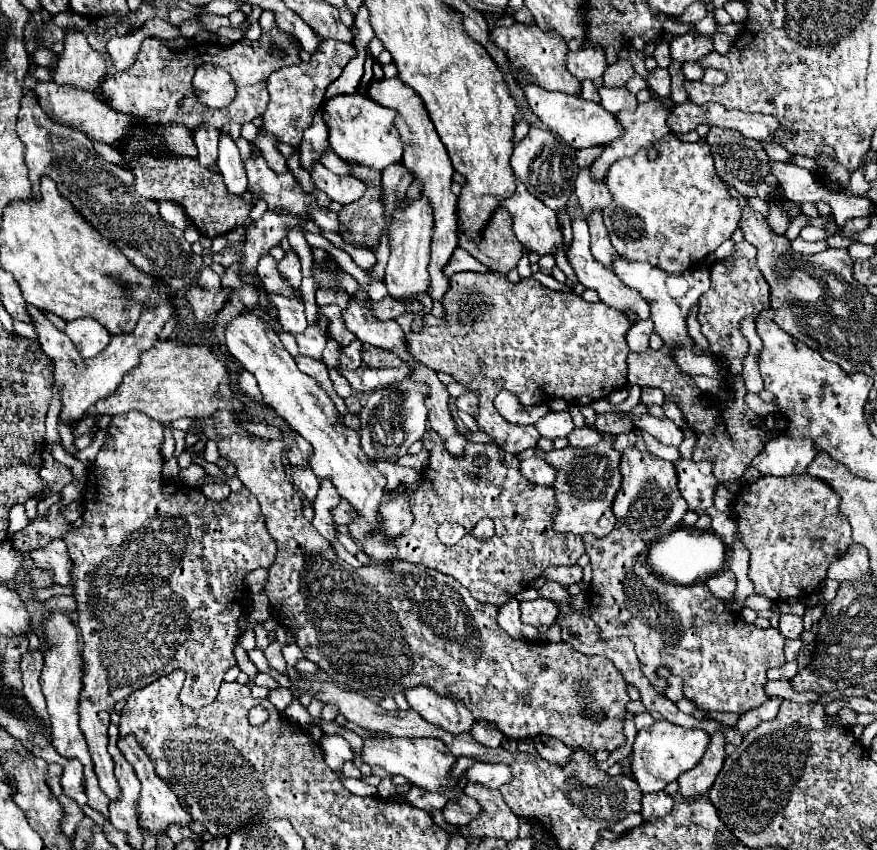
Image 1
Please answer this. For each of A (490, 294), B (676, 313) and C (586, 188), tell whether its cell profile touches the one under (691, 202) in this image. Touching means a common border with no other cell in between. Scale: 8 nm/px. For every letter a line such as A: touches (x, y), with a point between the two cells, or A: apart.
A: apart
B: touches (657, 266)
C: touches (609, 194)

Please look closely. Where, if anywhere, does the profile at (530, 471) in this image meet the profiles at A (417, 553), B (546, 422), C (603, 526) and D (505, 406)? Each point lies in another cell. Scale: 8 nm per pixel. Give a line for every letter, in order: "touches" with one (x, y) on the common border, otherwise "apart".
A: touches (528, 480)
B: apart
C: touches (553, 468)
D: apart

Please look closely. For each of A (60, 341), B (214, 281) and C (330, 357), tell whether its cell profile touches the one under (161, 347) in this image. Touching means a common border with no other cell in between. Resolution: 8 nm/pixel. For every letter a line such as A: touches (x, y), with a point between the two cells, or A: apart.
A: touches (122, 378)
B: apart
C: apart

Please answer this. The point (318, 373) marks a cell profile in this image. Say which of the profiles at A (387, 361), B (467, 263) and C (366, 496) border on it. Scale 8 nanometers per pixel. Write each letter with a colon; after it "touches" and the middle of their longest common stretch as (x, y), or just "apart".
A: apart
B: apart
C: touches (319, 384)

